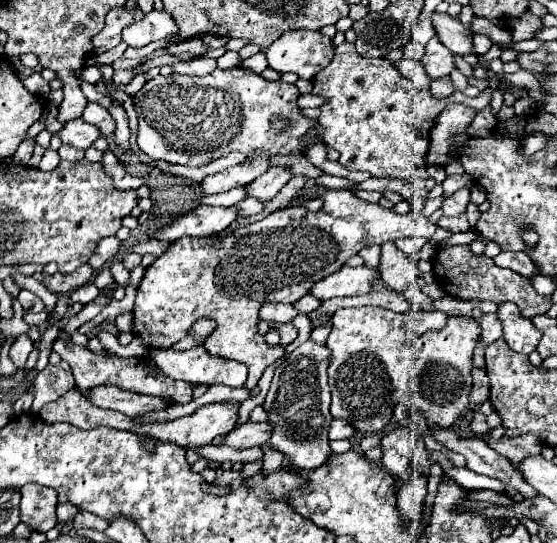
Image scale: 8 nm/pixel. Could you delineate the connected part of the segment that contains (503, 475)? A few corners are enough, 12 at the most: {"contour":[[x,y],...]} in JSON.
{"contour":[[453,429],[431,433],[461,453],[471,471],[507,483],[523,499],[537,495],[517,469],[483,439]]}

